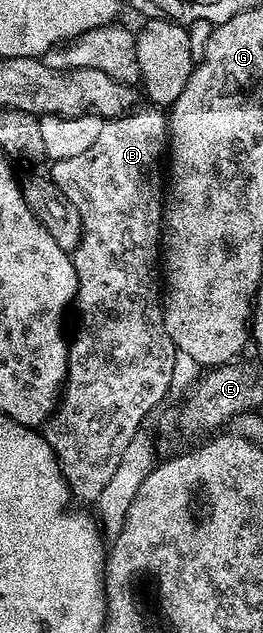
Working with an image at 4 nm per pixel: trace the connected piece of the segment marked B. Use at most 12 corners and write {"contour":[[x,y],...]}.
{"contour":[[160,108],[47,175],[79,211],[43,432],[96,503],[171,393]]}

